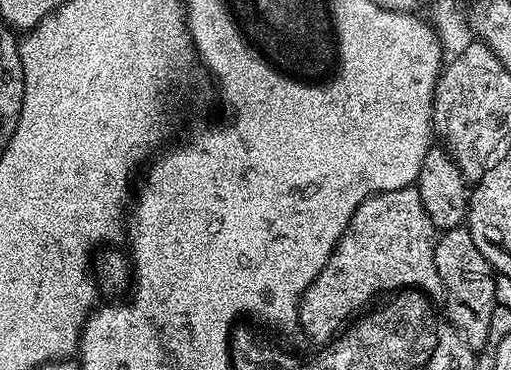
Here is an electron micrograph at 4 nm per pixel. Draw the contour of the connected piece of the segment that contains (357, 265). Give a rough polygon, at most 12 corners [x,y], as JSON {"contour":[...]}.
{"contour":[[415,186],[367,198],[299,301],[334,342],[378,294],[442,299]]}

